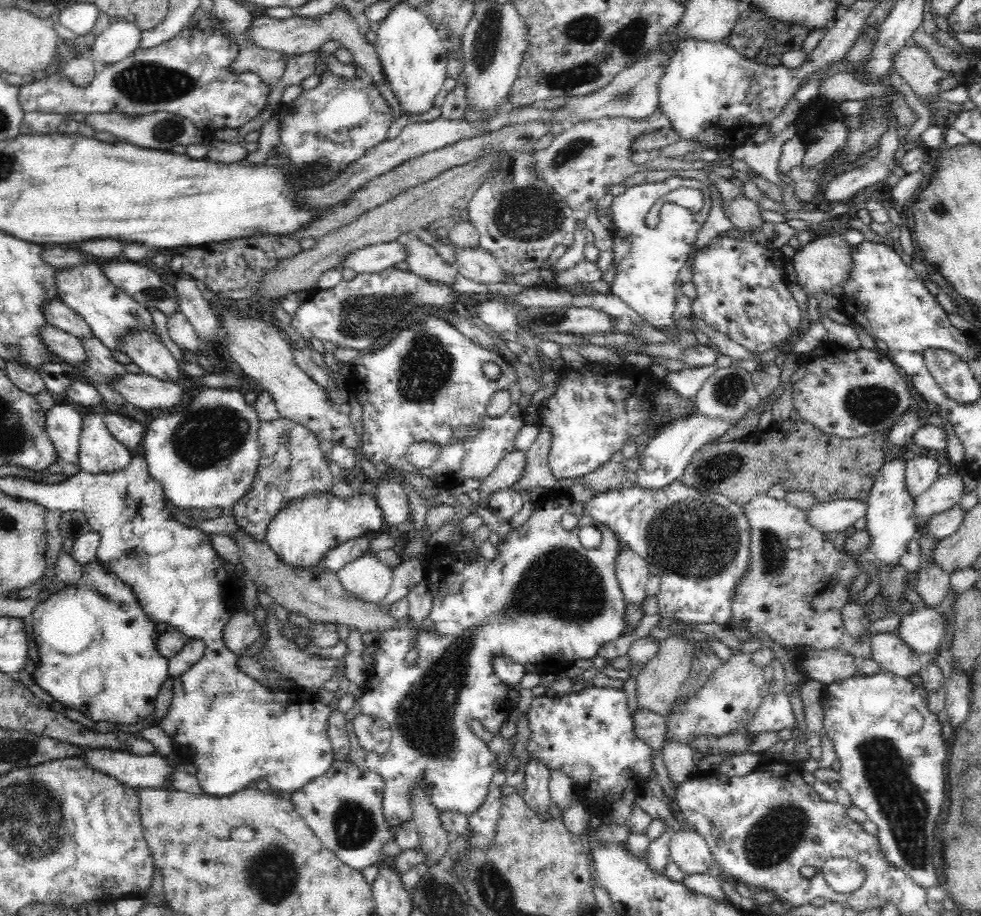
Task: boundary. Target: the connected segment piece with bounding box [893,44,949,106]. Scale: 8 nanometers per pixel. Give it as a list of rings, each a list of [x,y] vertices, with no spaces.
[[[910,44],[895,54],[893,70],[910,84],[914,94],[920,98],[922,104],[926,104],[925,106],[930,106],[934,100],[938,100],[940,89],[936,82],[949,74],[936,68],[926,49],[910,47]]]

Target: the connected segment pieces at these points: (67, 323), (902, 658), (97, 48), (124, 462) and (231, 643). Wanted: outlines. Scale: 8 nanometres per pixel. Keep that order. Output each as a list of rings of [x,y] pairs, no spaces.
[[[52,299],[43,306],[43,313],[48,325],[52,325],[80,340],[96,338],[86,321],[60,299]]]
[[[895,630],[889,633],[875,632],[871,636],[871,658],[879,664],[882,671],[906,679],[914,674],[918,675],[923,665],[923,658]]]
[[[115,19],[91,45],[90,61],[100,70],[124,60],[139,46],[141,30],[134,24]]]
[[[89,413],[83,418],[79,444],[79,467],[91,474],[112,473],[128,466],[130,453],[107,429],[102,416]]]
[[[240,610],[234,614],[223,629],[222,640],[226,647],[230,649],[237,657],[244,655],[248,646],[262,634],[260,626],[256,624],[252,614],[246,614]]]

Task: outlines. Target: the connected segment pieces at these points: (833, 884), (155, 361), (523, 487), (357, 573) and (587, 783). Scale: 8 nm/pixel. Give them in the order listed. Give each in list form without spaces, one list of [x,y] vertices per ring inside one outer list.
[[[846,857],[830,858],[821,872],[830,889],[842,895],[851,894],[866,882],[862,866],[856,866],[854,860]]]
[[[134,332],[122,338],[120,345],[122,353],[130,356],[143,373],[164,382],[182,382],[183,373],[179,362],[174,360],[159,338],[146,332]]]
[[[546,427],[539,429],[538,436],[524,452],[526,464],[522,477],[510,487],[511,490],[522,493],[536,487],[550,490],[555,486],[557,479],[550,471],[548,462],[550,442],[550,431]]]
[[[370,552],[350,561],[337,572],[342,586],[356,598],[367,603],[380,604],[390,590],[393,581],[392,568],[381,563]]]
[[[584,687],[580,692],[570,691],[555,698],[545,694],[535,696],[529,709],[524,713],[528,722],[529,737],[526,742],[527,764],[538,761],[548,767],[548,771],[560,770],[573,779],[575,792],[587,810],[599,809],[601,816],[626,791],[638,793],[645,786],[652,772],[651,748],[636,736],[633,716],[630,714],[623,689],[609,687]]]

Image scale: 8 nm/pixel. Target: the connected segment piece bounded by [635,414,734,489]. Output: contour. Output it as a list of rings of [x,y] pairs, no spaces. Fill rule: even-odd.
[[[699,414],[691,415],[690,420],[674,421],[674,424],[666,425],[646,446],[642,446],[642,466],[636,473],[636,486],[642,489],[662,489],[672,482],[679,481],[693,454],[707,442],[722,436],[732,424],[734,423]]]

